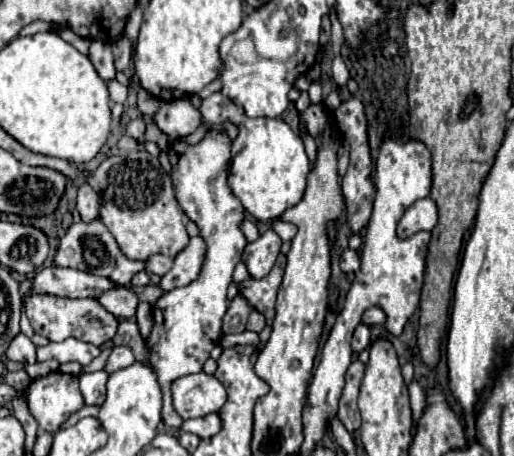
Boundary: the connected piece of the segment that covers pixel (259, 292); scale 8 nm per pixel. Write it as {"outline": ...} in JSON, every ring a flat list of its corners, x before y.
{"outline":[[279,255,277,263,273,265,273,269,267,277,263,277,263,279,249,277,239,283,239,293,249,301,249,305,253,309,257,309,259,313,265,315,266,328,259,333,260,348,266,344,271,334,271,323,275,317,275,295,279,291,283,271,285,271,285,255]]}

